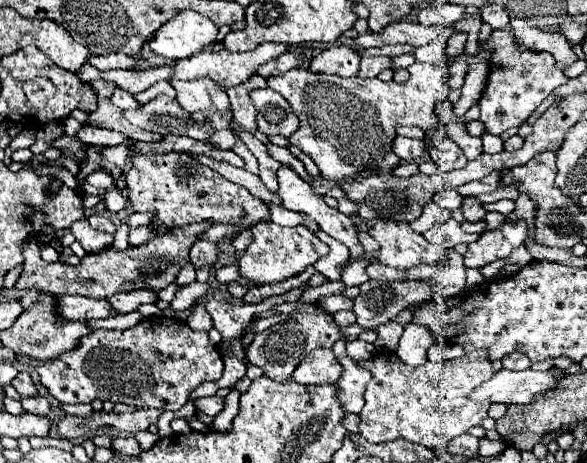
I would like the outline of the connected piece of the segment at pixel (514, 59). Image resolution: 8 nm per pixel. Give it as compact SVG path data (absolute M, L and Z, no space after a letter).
M504 26L494 30L486 42L480 44L482 50L490 50L490 76L488 86L478 102L480 106L480 120L490 134L502 134L512 126L524 124L530 114L540 106L540 102L558 86L566 82L562 70L556 66L552 54L548 52L532 52L522 50L516 44L512 26Z

